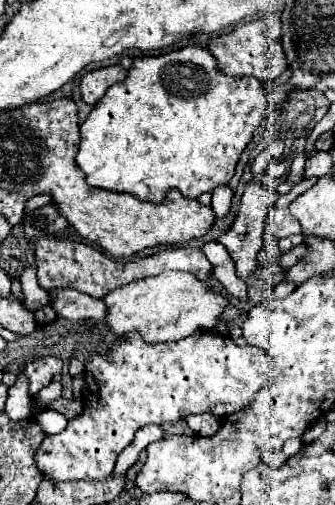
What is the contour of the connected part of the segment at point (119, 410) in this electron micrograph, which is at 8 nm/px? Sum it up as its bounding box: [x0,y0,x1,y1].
[35,330,269,482]

